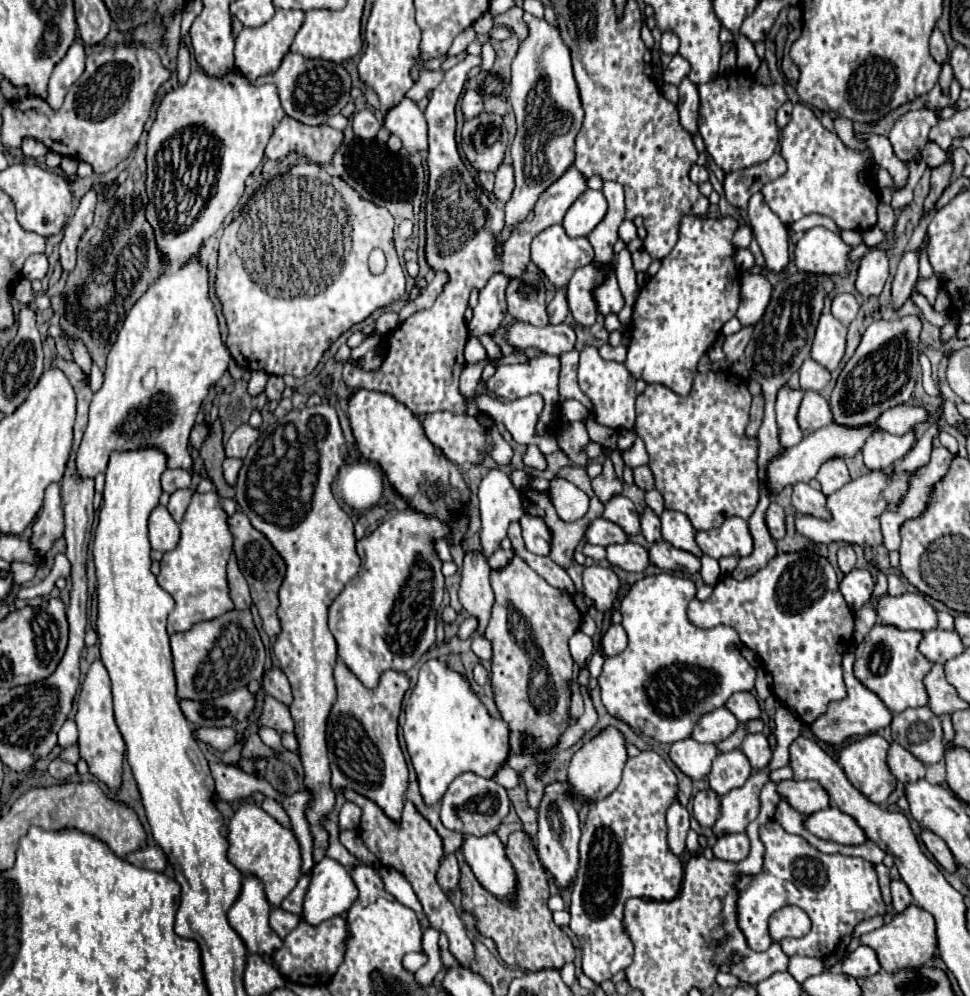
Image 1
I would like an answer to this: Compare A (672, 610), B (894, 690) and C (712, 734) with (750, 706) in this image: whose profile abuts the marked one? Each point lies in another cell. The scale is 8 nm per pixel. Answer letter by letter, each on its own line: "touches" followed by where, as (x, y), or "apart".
A: touches (735, 693)
B: apart
C: touches (732, 714)

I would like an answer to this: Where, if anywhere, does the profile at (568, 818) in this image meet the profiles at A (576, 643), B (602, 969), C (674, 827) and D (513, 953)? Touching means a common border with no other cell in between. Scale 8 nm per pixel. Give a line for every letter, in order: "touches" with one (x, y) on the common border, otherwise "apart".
A: apart
B: touches (578, 845)
C: apart
D: touches (538, 858)

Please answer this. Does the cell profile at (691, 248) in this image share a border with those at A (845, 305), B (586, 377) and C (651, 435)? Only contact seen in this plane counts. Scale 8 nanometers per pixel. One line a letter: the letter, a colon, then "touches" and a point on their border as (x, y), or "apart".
A: apart
B: touches (629, 371)
C: touches (672, 389)

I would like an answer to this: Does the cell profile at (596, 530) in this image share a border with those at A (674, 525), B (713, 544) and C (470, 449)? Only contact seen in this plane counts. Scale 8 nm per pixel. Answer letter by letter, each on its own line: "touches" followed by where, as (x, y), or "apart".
A: apart
B: apart
C: apart

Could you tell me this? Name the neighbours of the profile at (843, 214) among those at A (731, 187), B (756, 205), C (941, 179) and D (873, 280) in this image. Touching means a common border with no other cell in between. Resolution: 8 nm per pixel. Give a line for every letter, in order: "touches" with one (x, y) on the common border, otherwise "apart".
A: touches (779, 175)
B: touches (772, 210)
C: apart
D: apart

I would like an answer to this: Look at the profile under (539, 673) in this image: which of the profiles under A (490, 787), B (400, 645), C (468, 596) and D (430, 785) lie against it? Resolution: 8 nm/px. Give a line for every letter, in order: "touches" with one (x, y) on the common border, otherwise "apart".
A: apart
B: apart
C: touches (493, 601)
D: touches (508, 734)

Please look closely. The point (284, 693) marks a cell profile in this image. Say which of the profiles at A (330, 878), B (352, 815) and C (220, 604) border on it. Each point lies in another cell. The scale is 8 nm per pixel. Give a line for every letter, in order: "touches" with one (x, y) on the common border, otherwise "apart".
A: apart
B: apart
C: apart

